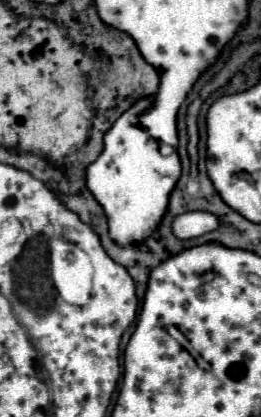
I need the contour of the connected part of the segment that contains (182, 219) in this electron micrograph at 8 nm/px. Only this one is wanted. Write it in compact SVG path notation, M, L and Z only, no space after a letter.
M201 210L179 214L173 220L173 232L177 238L183 238L183 240L213 232L217 226L219 226L219 218L215 218L215 214L211 212L201 212Z

